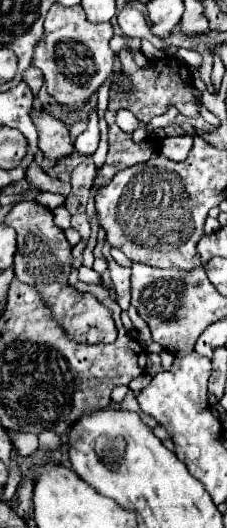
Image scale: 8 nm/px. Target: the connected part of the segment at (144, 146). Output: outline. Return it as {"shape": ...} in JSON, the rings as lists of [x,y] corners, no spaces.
{"shape":[[[117,125],[109,127],[109,153],[105,165],[99,169],[95,177],[95,189],[109,183],[115,173],[127,169],[137,163],[145,163],[153,155],[157,155],[157,143],[153,139],[145,139],[143,143],[133,143],[131,135],[121,131]]]}

